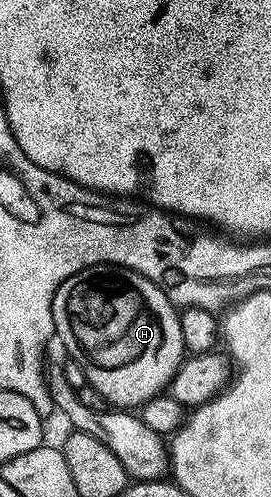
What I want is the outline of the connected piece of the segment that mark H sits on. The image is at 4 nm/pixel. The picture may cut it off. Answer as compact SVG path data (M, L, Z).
M102 265L99 267L84 267L79 273L75 273L71 277L67 277L67 281L63 281L63 285L59 285L59 289L53 295L53 330L55 332L56 342L61 342L65 346L65 351L72 362L79 365L79 369L83 369L85 374L85 382L93 386L105 398L106 404L112 405L117 409L137 409L142 403L156 399L168 388L170 380L173 379L175 373L180 369L183 360L186 358L187 352L183 345L183 329L179 329L179 311L173 303L170 296L159 285L152 283L147 277L143 277L139 273L135 273L126 267L110 267Z

